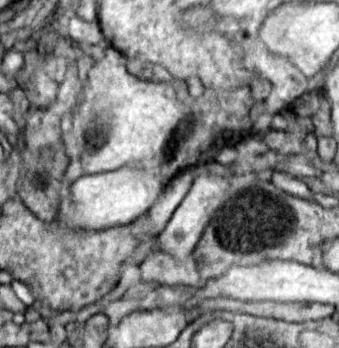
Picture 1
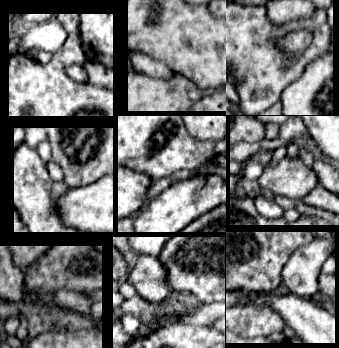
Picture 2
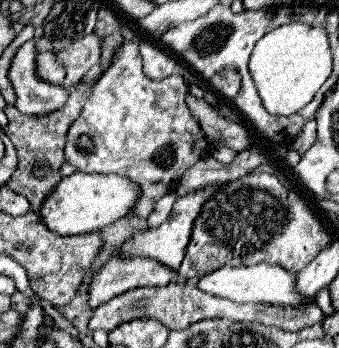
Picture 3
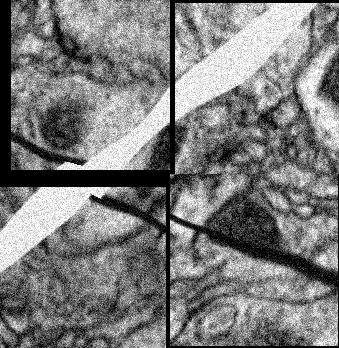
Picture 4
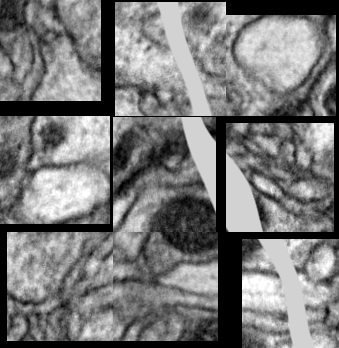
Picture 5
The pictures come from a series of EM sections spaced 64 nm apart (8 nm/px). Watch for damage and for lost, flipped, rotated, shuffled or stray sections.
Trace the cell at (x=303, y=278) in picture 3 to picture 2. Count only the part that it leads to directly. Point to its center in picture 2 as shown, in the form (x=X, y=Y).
(x=300, y=275)

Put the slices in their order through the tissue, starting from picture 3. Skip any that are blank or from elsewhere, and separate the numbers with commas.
3, 5, 1, 4, 2

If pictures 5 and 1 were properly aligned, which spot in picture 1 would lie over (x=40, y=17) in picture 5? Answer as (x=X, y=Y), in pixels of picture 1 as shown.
(x=85, y=32)

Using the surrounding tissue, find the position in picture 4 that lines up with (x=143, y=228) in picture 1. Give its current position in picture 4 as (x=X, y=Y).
(x=134, y=246)

